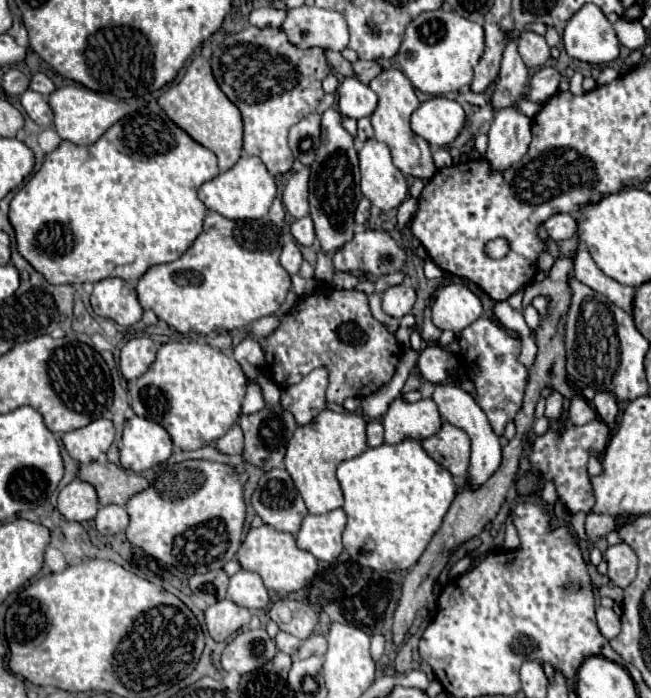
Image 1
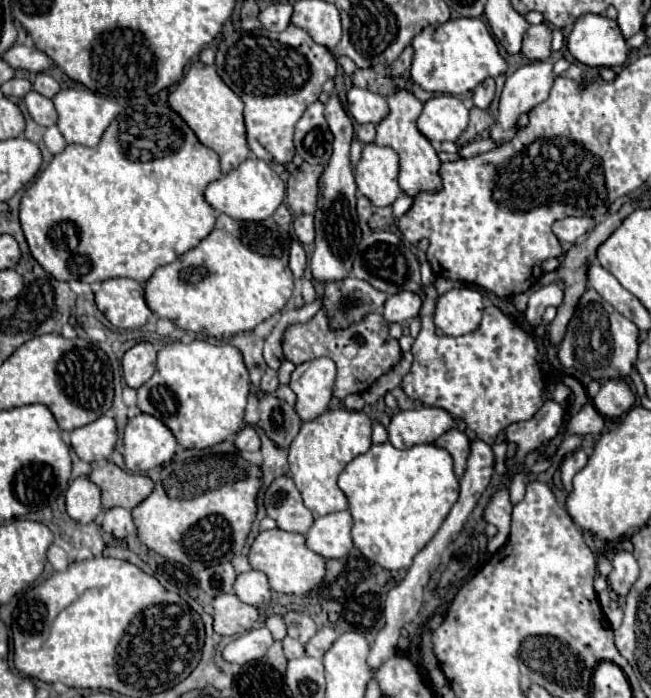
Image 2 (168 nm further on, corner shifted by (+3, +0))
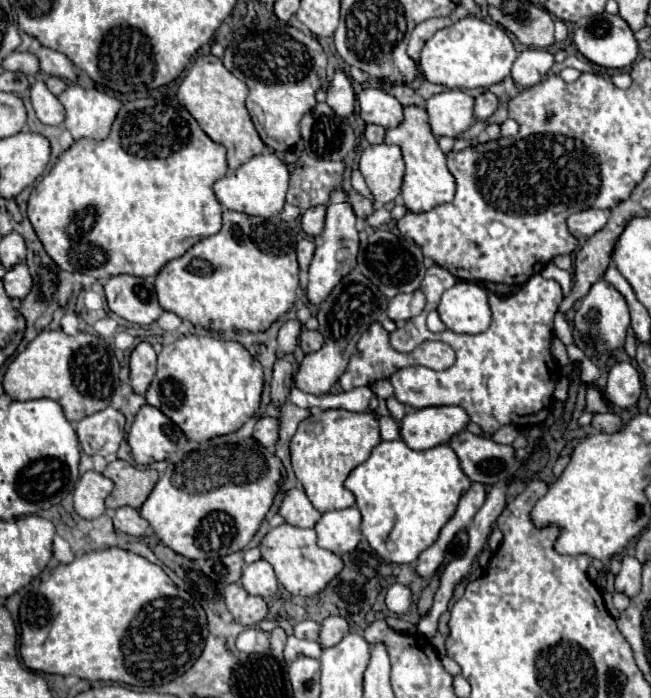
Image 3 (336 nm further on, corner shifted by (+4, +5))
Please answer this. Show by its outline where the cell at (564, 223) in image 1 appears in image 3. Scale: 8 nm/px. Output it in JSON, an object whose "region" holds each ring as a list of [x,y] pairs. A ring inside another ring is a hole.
{"region":[[[588,208],[588,210],[572,214],[568,218],[568,228],[570,228],[570,234],[576,238],[590,238],[600,228],[604,228],[606,220],[608,220],[608,214],[604,210]]]}

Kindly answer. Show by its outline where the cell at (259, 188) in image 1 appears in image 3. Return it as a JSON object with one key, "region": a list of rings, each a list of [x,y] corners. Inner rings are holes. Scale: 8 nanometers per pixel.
{"region":[[[266,152],[266,154],[252,156],[238,170],[230,170],[224,178],[220,178],[214,184],[214,194],[220,200],[220,204],[226,206],[228,210],[236,210],[236,212],[244,212],[244,214],[260,216],[260,218],[270,218],[284,210],[288,182],[290,182],[290,172],[286,164],[276,154]]]}

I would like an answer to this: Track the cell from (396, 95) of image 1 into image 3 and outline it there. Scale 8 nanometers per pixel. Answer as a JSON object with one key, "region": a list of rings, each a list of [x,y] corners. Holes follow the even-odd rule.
{"region":[[[406,106],[404,122],[396,128],[386,130],[386,144],[398,144],[402,148],[402,156],[406,162],[406,174],[402,184],[404,206],[410,212],[428,212],[440,204],[452,202],[456,192],[456,182],[450,170],[446,168],[446,154],[440,150],[436,138],[432,136],[432,128],[428,128],[428,114],[424,108]]]}

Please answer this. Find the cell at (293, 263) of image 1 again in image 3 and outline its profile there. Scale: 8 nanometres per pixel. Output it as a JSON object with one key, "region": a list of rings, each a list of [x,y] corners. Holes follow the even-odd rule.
{"region":[[[304,238],[304,240],[298,242],[298,264],[300,264],[302,272],[308,272],[308,266],[310,266],[310,260],[314,256],[314,250],[316,250],[316,246],[314,246],[312,240]]]}

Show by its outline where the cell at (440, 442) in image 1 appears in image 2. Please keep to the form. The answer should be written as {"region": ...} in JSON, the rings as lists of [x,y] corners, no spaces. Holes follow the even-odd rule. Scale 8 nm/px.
{"region":[[[449,429],[447,433],[443,433],[437,441],[435,441],[437,447],[443,447],[445,451],[451,453],[453,457],[453,469],[455,469],[455,475],[461,477],[463,475],[463,469],[465,469],[465,461],[467,461],[467,455],[469,455],[469,439],[463,431],[459,429]]]}

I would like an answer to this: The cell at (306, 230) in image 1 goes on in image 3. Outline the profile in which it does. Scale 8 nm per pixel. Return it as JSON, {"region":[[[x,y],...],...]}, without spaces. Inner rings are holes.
{"region":[[[316,206],[308,208],[302,214],[302,228],[308,236],[318,236],[324,230],[324,216],[326,216],[326,206]]]}

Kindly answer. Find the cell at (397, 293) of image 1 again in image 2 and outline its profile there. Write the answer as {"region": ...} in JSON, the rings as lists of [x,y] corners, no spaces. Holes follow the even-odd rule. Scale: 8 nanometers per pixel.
{"region":[[[401,291],[391,295],[383,305],[383,317],[387,323],[403,323],[415,317],[421,309],[421,299],[413,291]]]}

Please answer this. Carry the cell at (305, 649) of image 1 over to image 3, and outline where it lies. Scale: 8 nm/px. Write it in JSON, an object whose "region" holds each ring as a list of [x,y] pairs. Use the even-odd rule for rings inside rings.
{"region":[[[330,616],[322,622],[322,630],[318,636],[318,644],[322,648],[330,648],[334,644],[338,644],[346,634],[348,634],[348,622],[342,616]]]}

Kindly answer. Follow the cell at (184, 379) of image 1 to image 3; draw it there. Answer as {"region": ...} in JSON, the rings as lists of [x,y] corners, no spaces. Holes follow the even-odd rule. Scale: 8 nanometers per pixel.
{"region":[[[182,336],[176,342],[162,348],[158,354],[158,372],[146,392],[146,402],[156,406],[168,418],[172,418],[188,440],[210,440],[214,436],[224,436],[242,428],[242,424],[256,416],[262,400],[264,370],[262,364],[240,344],[230,340],[218,340],[212,336]]]}

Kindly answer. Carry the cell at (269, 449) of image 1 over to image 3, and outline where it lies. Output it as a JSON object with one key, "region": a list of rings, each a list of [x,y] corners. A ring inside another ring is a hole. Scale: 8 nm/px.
{"region":[[[278,360],[274,364],[274,378],[272,378],[272,402],[284,404],[288,392],[294,384],[294,366],[290,360]]]}

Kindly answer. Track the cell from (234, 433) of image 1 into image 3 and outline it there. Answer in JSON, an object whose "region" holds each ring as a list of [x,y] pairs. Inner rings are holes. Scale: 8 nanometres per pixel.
{"region":[[[262,416],[258,422],[256,422],[256,428],[254,428],[254,438],[262,444],[262,446],[274,446],[276,440],[278,440],[278,430],[280,430],[280,420],[278,418],[270,418],[270,416]]]}

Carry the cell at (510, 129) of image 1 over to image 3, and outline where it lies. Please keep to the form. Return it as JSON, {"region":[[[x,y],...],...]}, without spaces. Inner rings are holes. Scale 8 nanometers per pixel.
{"region":[[[526,48],[514,62],[512,78],[522,86],[538,84],[554,66],[554,54],[544,48]]]}

